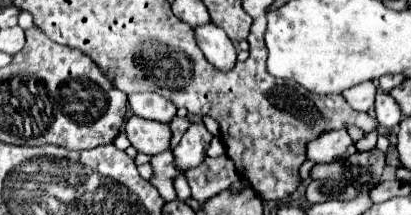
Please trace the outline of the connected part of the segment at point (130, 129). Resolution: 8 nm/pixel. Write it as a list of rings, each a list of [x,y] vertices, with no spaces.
[[[132,115],[126,121],[126,135],[130,143],[138,149],[138,153],[146,155],[158,155],[168,149],[170,145],[170,127],[160,121],[142,119],[138,115]]]

